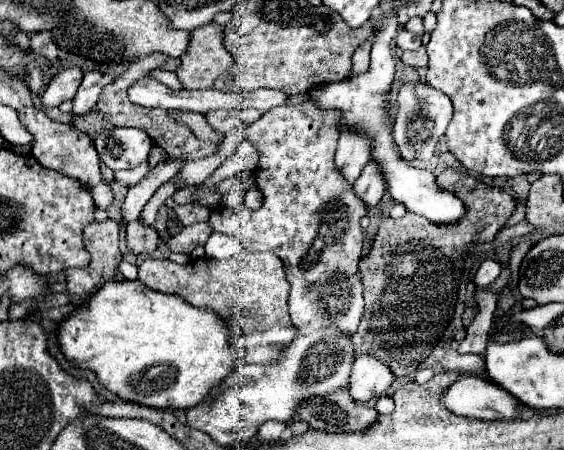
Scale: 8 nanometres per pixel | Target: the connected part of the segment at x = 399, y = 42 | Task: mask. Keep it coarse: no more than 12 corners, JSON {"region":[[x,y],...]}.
{"region":[[408,30],[398,32],[396,46],[400,50],[418,50],[422,36]]}

